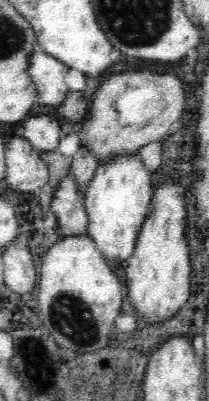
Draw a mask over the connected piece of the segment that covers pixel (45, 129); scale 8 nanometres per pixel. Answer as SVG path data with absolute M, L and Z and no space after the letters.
M36 109L22 123L24 137L37 151L53 151L63 135L56 114L51 110Z

